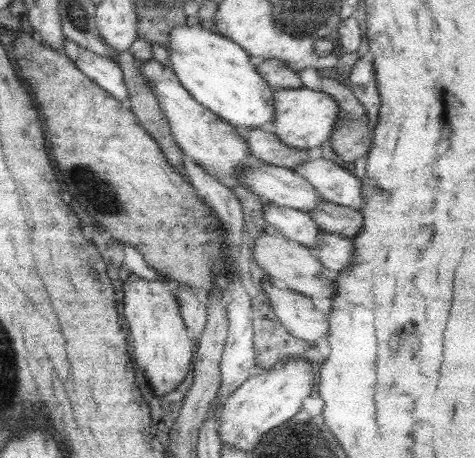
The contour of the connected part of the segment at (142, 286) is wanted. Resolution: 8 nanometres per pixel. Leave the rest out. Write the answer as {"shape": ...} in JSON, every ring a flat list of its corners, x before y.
{"shape":[[129,273,122,285,122,315,129,329,127,339,133,345,131,360,142,371,152,393,162,399,167,393,174,392,190,369,195,340,204,327,207,308,186,285,178,284,176,297,170,294,165,280,160,278,146,281]]}

